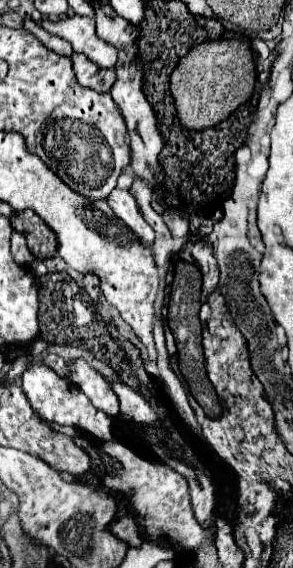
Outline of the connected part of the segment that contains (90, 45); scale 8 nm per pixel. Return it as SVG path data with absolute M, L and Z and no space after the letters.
M71 16L65 20L57 20L57 22L43 20L41 26L51 34L57 34L57 36L69 40L75 52L85 54L97 66L101 66L101 68L113 68L115 66L117 50L113 46L107 46L107 42L103 42L95 34L95 20L93 18Z

